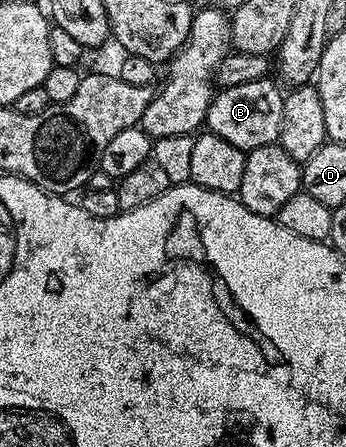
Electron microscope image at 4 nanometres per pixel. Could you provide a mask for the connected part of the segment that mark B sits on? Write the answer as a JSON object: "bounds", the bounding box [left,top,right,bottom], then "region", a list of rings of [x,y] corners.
{"bounds":[207,78,285,150],"region":[[[265,78],[219,89],[208,107],[207,131],[218,134],[218,138],[226,138],[230,146],[245,150],[277,143],[282,130],[285,93],[279,92],[270,81],[271,79]]]}

